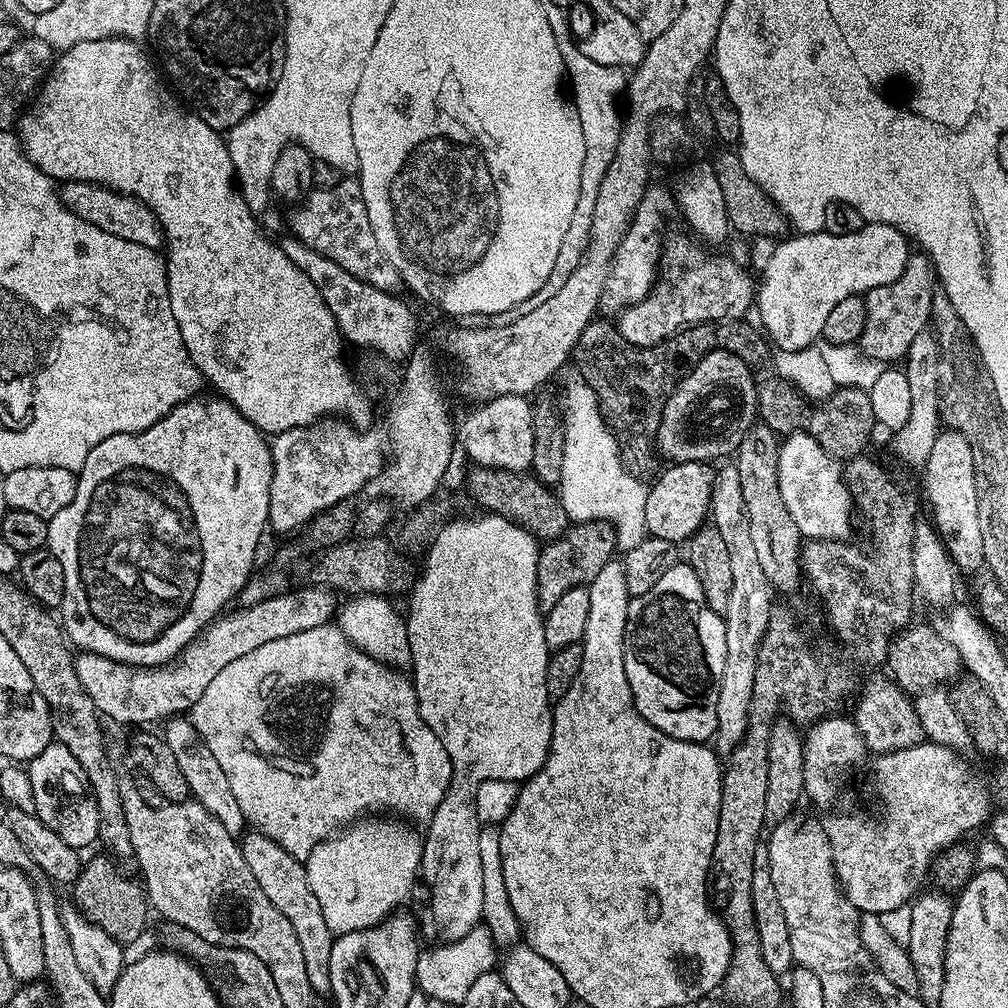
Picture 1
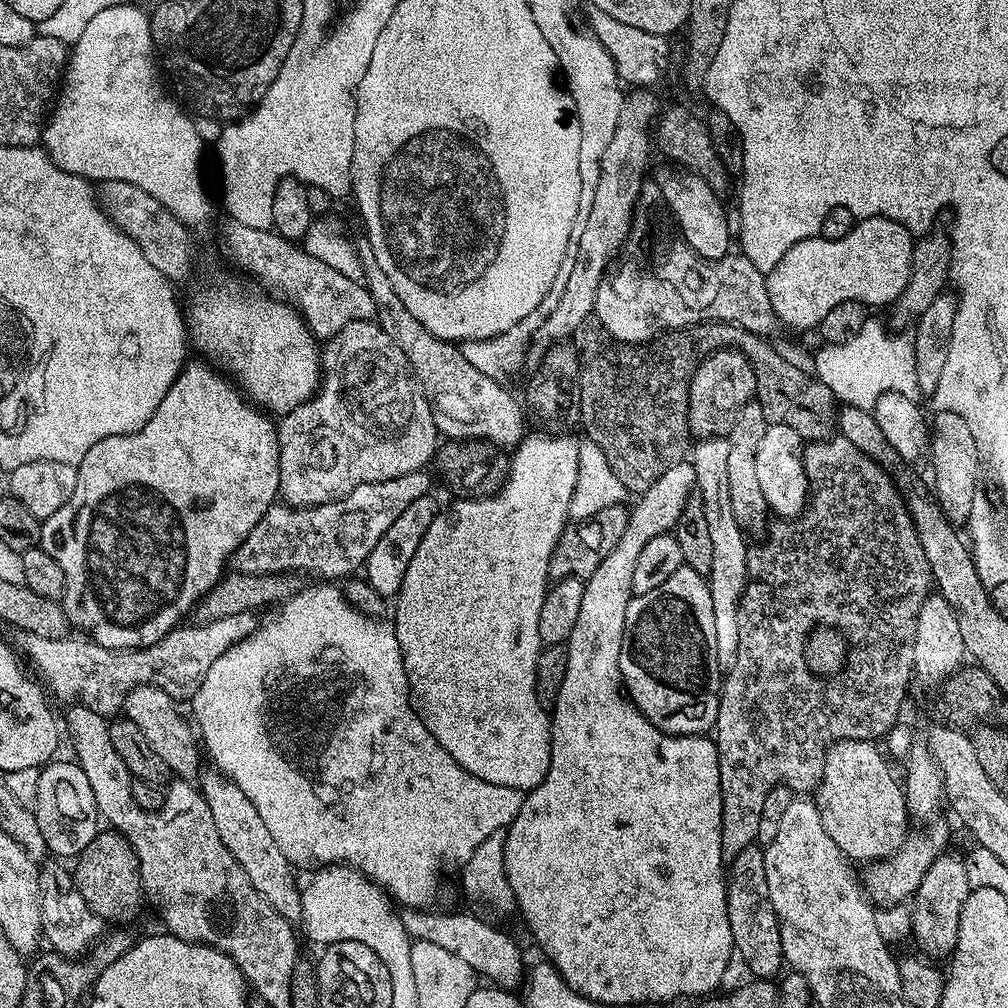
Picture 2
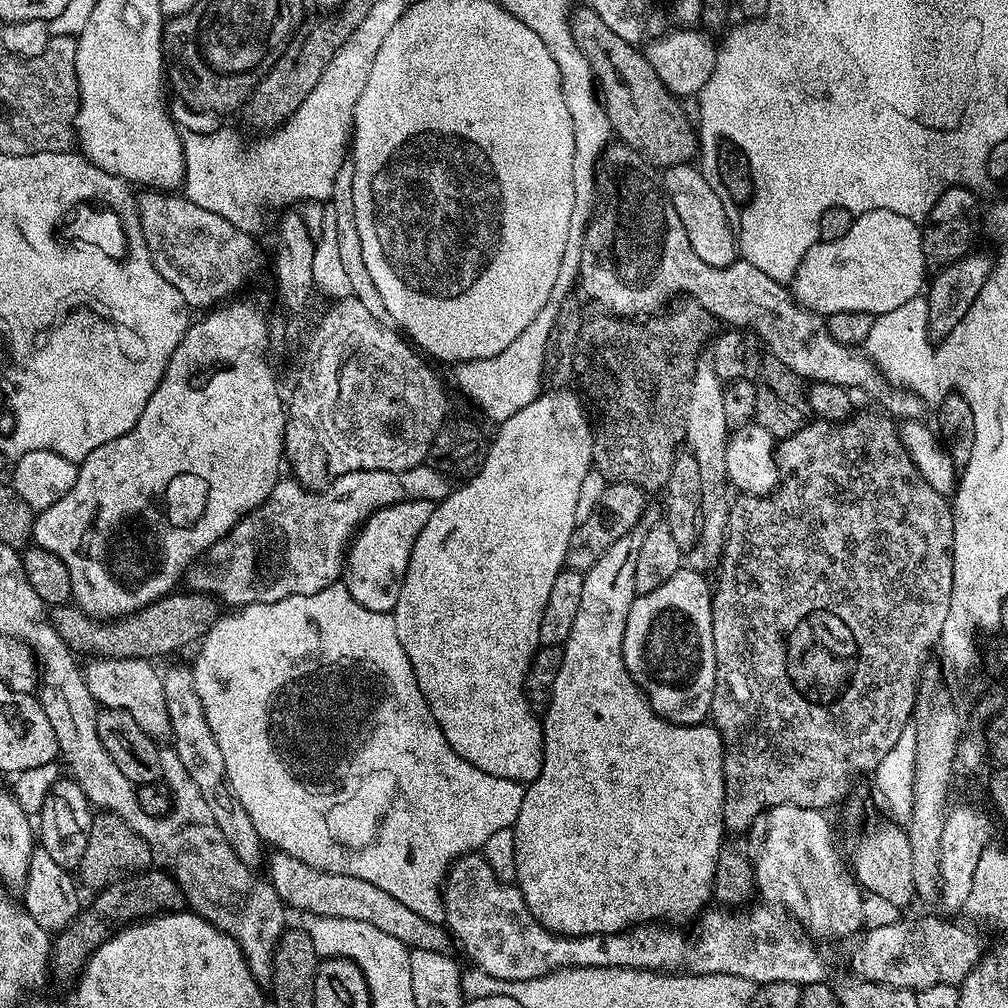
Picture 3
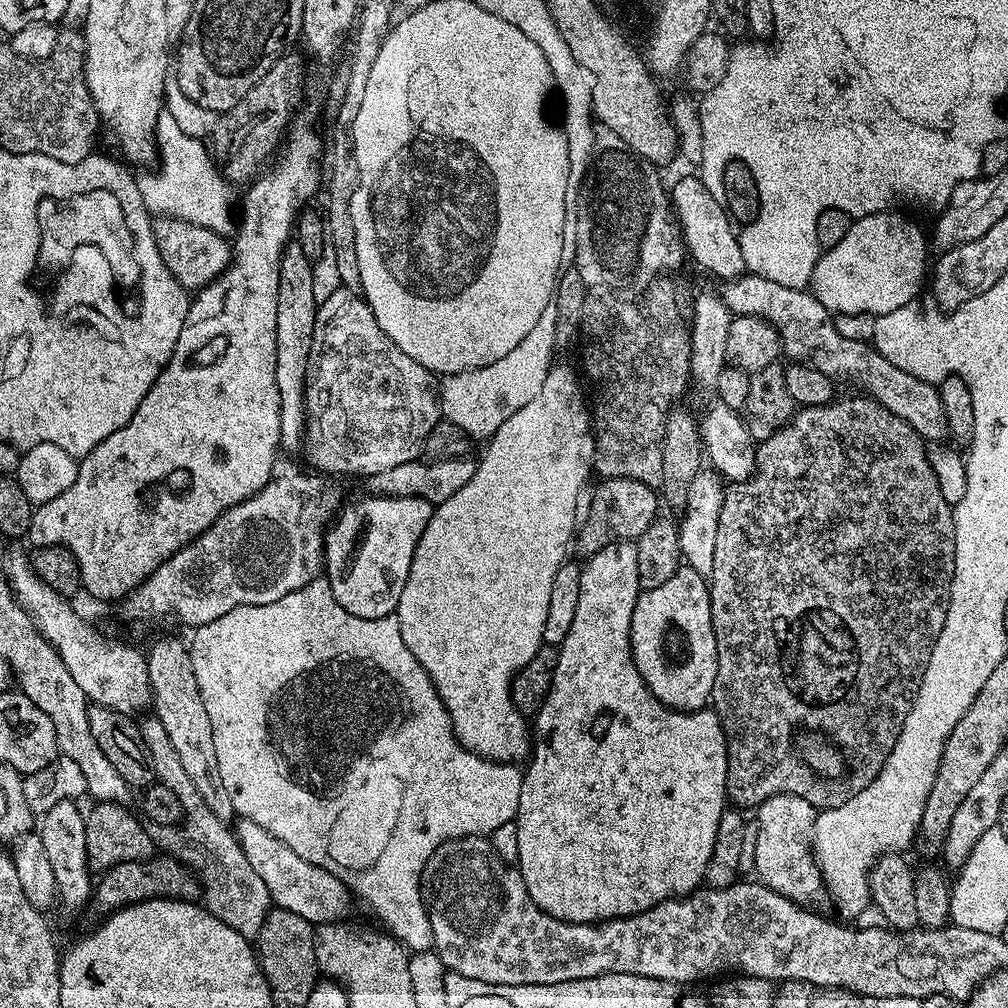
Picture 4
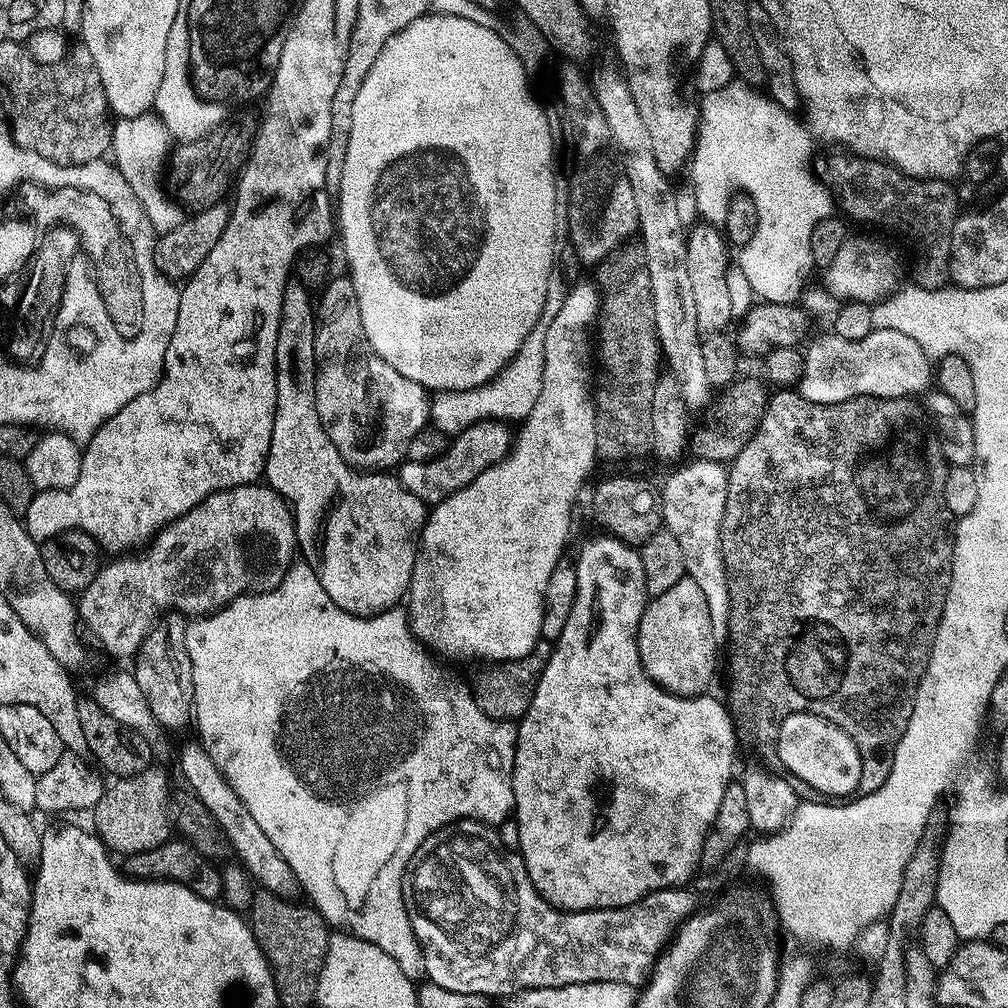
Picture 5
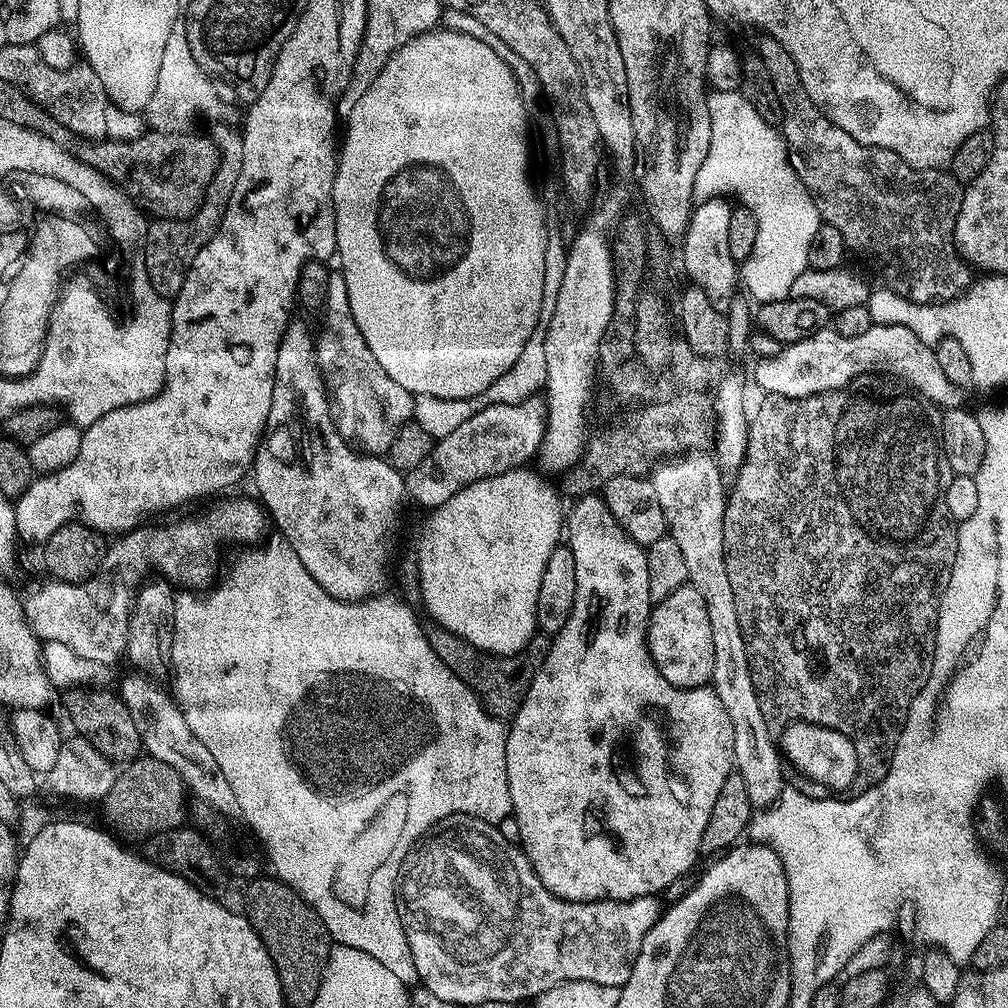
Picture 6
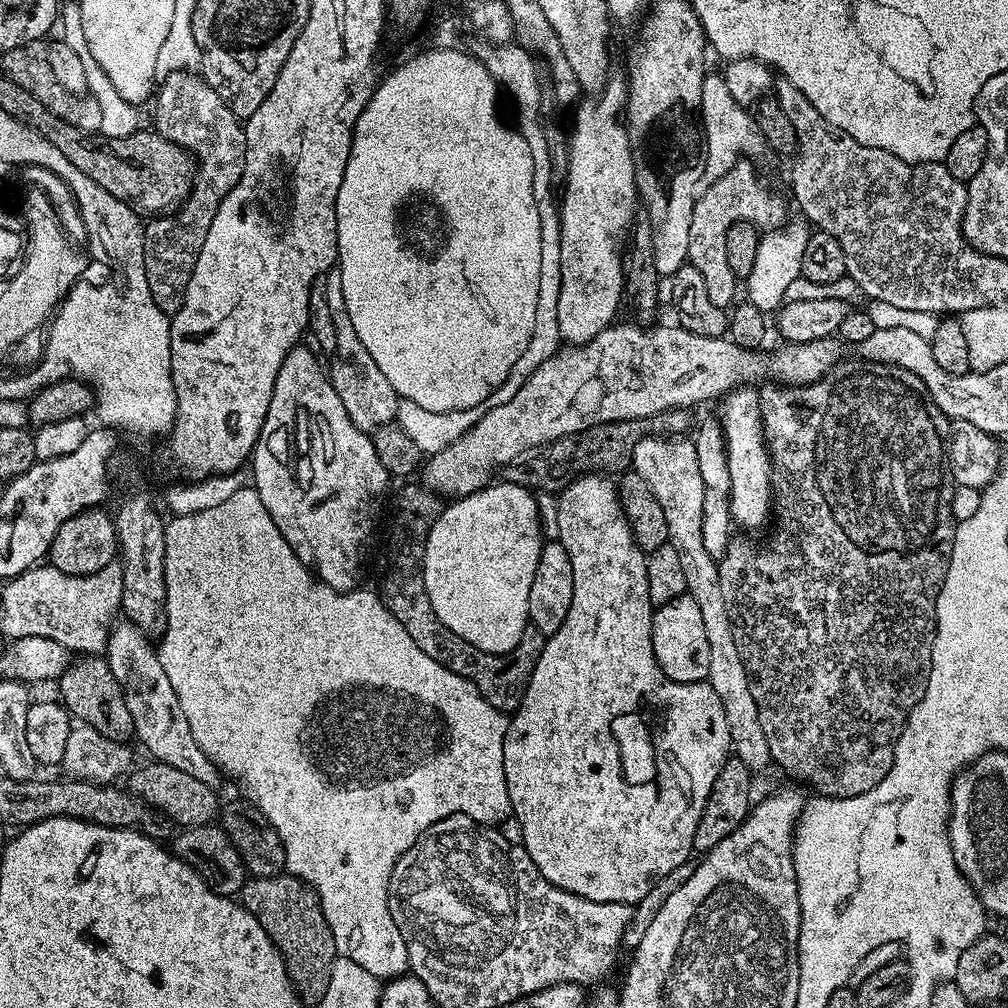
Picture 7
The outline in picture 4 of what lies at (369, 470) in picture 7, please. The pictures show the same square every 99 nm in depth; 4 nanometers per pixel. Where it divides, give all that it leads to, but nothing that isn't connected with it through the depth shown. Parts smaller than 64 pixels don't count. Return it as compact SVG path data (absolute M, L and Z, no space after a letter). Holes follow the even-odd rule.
M289 242L278 266L278 326L276 327L276 377L280 399L280 448L301 451L304 442L304 387L310 362L317 302L313 293L313 261L306 258L297 242ZM375 494L365 497L354 501L345 512L343 509L325 531L323 571L342 610L363 620L373 620L395 613L410 574L410 562L414 562L418 538L422 538L434 506L422 498Z

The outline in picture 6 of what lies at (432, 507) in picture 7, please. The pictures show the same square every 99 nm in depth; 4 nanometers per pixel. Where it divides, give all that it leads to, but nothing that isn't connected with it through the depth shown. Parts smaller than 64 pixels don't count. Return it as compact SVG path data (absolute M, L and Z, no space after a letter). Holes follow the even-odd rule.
M439 626L433 629L428 632L428 641L434 654L438 654L438 658L442 658L442 662L446 662L446 666L450 666L450 670L454 670L454 674L458 674L458 678L462 678L466 686L470 686L473 694L480 699L480 705L485 712L503 721L515 716L530 690L530 682L534 682L534 674L538 674L546 658L550 647L549 637L537 634L521 652L516 652L513 656L497 656L491 652L480 651L472 644L467 644L462 637L445 632Z

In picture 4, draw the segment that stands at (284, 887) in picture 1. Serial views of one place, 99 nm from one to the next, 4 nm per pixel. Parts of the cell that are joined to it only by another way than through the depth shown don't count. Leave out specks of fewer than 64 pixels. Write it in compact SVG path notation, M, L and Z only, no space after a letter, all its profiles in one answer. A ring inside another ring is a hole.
M168 636L160 640L152 649L147 649L148 673L152 687L151 711L162 722L166 734L170 734L170 742L178 753L186 774L198 786L198 794L206 798L206 806L218 814L218 818L228 822L233 819L230 794L222 786L222 778L218 774L218 754L214 754L214 730L210 726L210 714L206 714L206 705L202 702L202 694L198 690L198 678L194 678L192 654L187 643Z

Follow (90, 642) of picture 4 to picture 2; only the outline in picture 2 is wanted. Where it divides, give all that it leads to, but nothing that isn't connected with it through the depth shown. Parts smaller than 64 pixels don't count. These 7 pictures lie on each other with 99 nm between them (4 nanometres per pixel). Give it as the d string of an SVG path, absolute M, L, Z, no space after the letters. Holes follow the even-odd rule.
M142 684L124 702L123 715L142 730L146 742L150 742L150 750L158 754L166 762L166 766L179 779L195 781L201 775L200 756L202 748L198 743L197 733L193 725L184 721L184 716L179 712L177 701L170 694L158 690L153 684Z

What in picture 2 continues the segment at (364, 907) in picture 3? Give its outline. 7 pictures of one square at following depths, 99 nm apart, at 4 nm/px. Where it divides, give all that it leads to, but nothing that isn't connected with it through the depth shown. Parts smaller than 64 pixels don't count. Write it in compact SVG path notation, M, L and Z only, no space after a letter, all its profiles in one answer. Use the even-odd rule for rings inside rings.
M404 910L399 913L399 918L413 941L432 942L450 954L456 954L481 977L489 976L493 985L512 990L520 979L520 983L525 979L526 968L524 972L519 946L510 937L468 912L440 912L435 916L432 910Z

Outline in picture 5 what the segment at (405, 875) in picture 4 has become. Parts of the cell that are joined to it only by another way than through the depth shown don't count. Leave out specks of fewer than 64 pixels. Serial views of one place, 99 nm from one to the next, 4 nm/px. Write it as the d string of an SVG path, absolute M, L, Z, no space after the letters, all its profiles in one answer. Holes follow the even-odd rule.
M307 562L293 563L292 567L289 568L286 575L282 578L282 582L278 588L269 592L253 592L247 596L237 596L235 600L230 601L223 608L217 608L215 612L207 616L193 619L185 627L184 633L186 634L186 654L190 654L190 666L192 667L192 677L194 678L192 706L194 709L194 728L200 731L200 737L198 737L199 743L208 751L210 758L216 763L218 770L224 775L226 782L234 790L234 794L238 794L238 798L242 798L242 806L246 806L246 810L250 810L250 814L254 817L254 822L258 822L258 826L262 826L266 838L270 838L270 842L274 842L274 850L288 863L290 870L296 876L299 887L303 891L305 888L311 907L315 908L324 917L324 923L333 929L343 930L350 936L362 938L366 942L378 946L378 950L386 950L386 954L390 954L390 958L394 958L394 962L398 962L398 966L402 966L402 970L414 982L419 981L419 976L423 977L425 975L424 951L420 949L420 943L414 934L412 923L408 917L408 907L404 905L402 882L409 871L418 846L422 846L424 840L430 834L434 834L440 828L445 828L448 824L452 824L456 820L479 820L481 824L499 826L504 820L509 819L513 815L516 803L514 802L514 786L512 785L512 767L514 766L517 725L511 720L492 720L481 710L480 701L474 695L473 689L471 692L462 681L455 680L440 665L443 663L431 651L426 650L424 645L416 639L416 636L412 632L412 627L408 625L408 613L403 607L388 608L384 612L379 612L377 616L369 616L367 618L351 616L348 612L341 610L330 599L326 594L326 590L322 590L322 582L318 582L314 570Z

